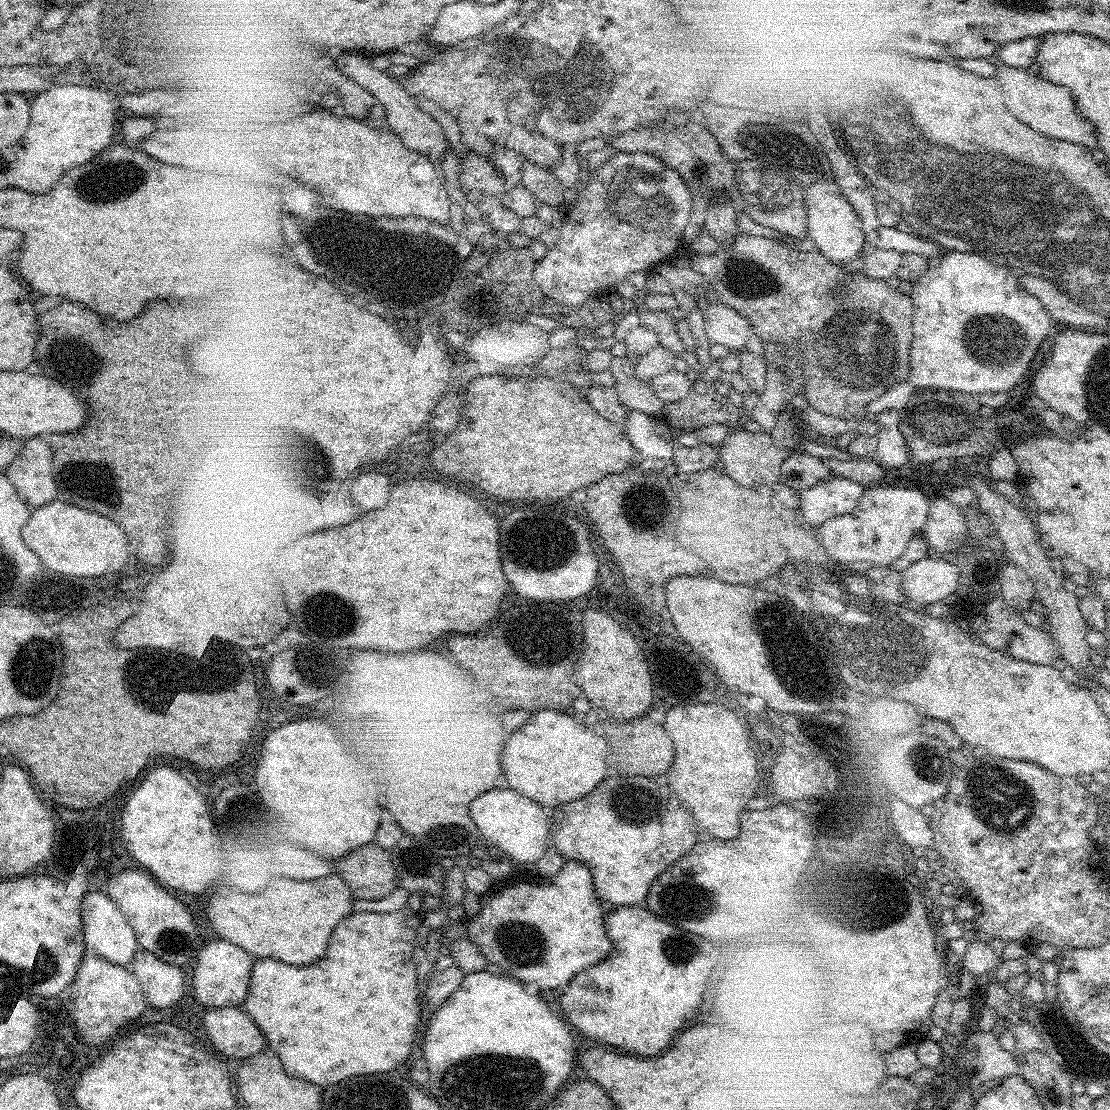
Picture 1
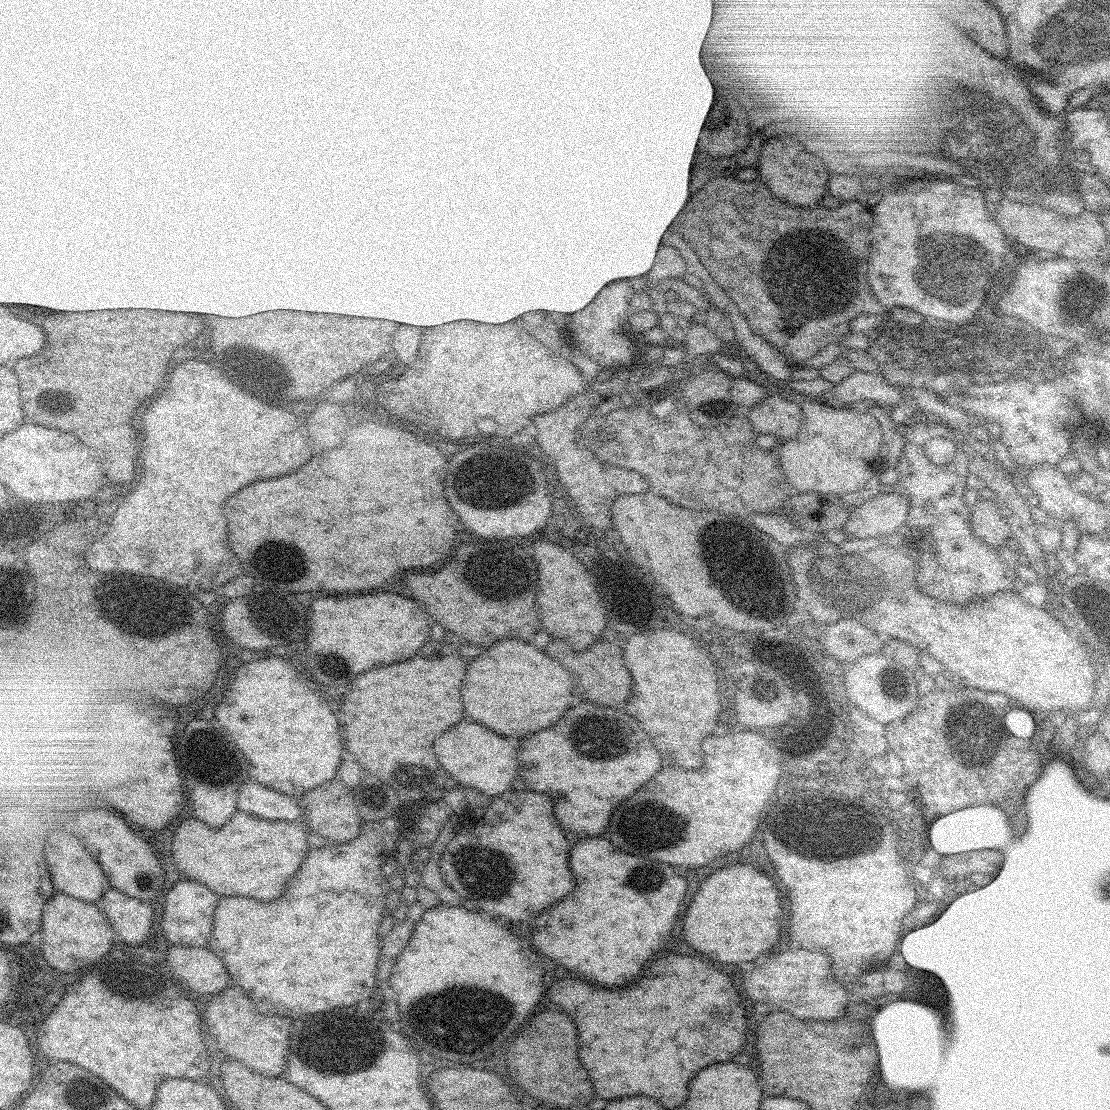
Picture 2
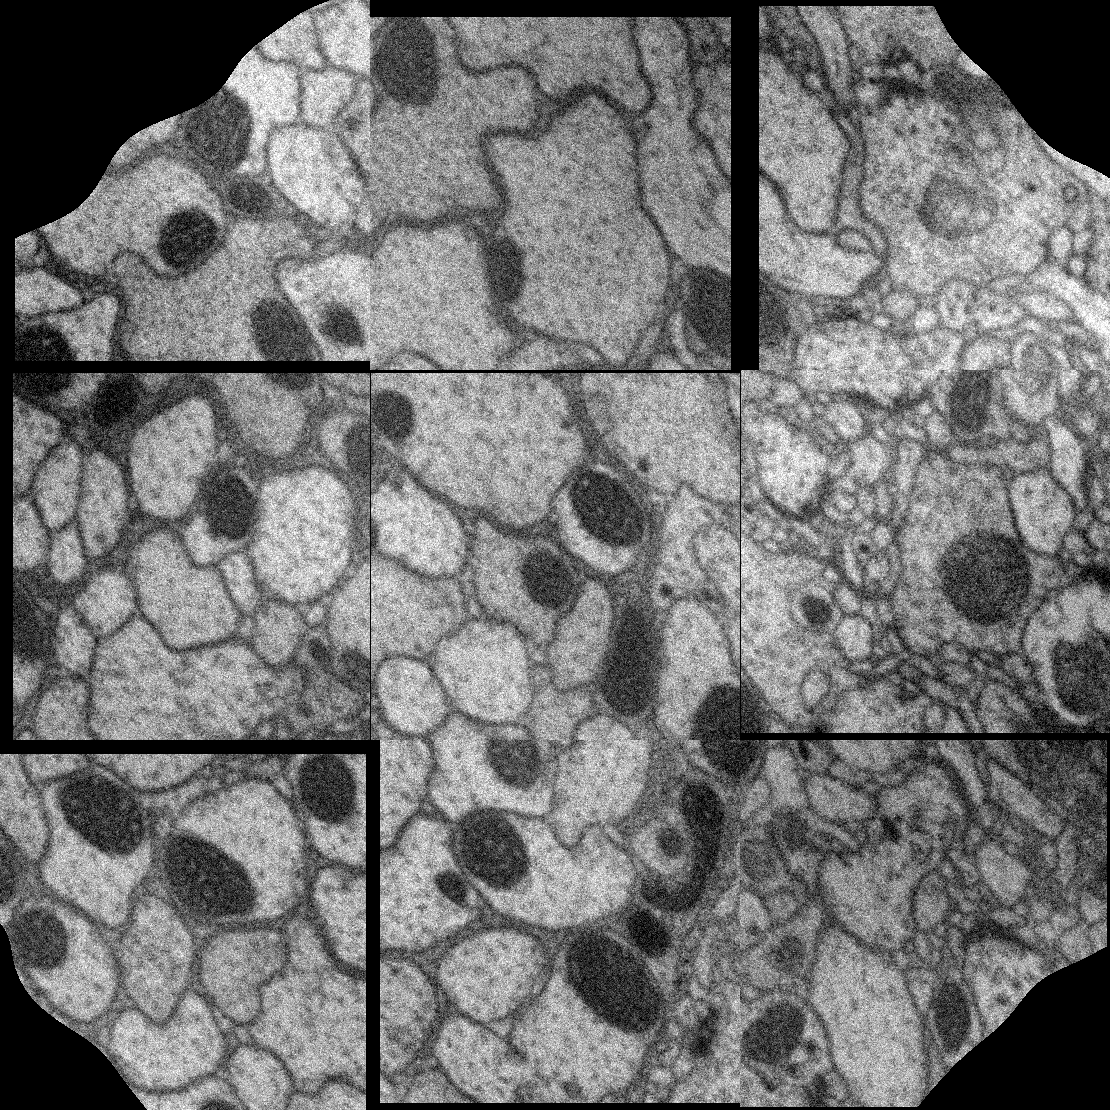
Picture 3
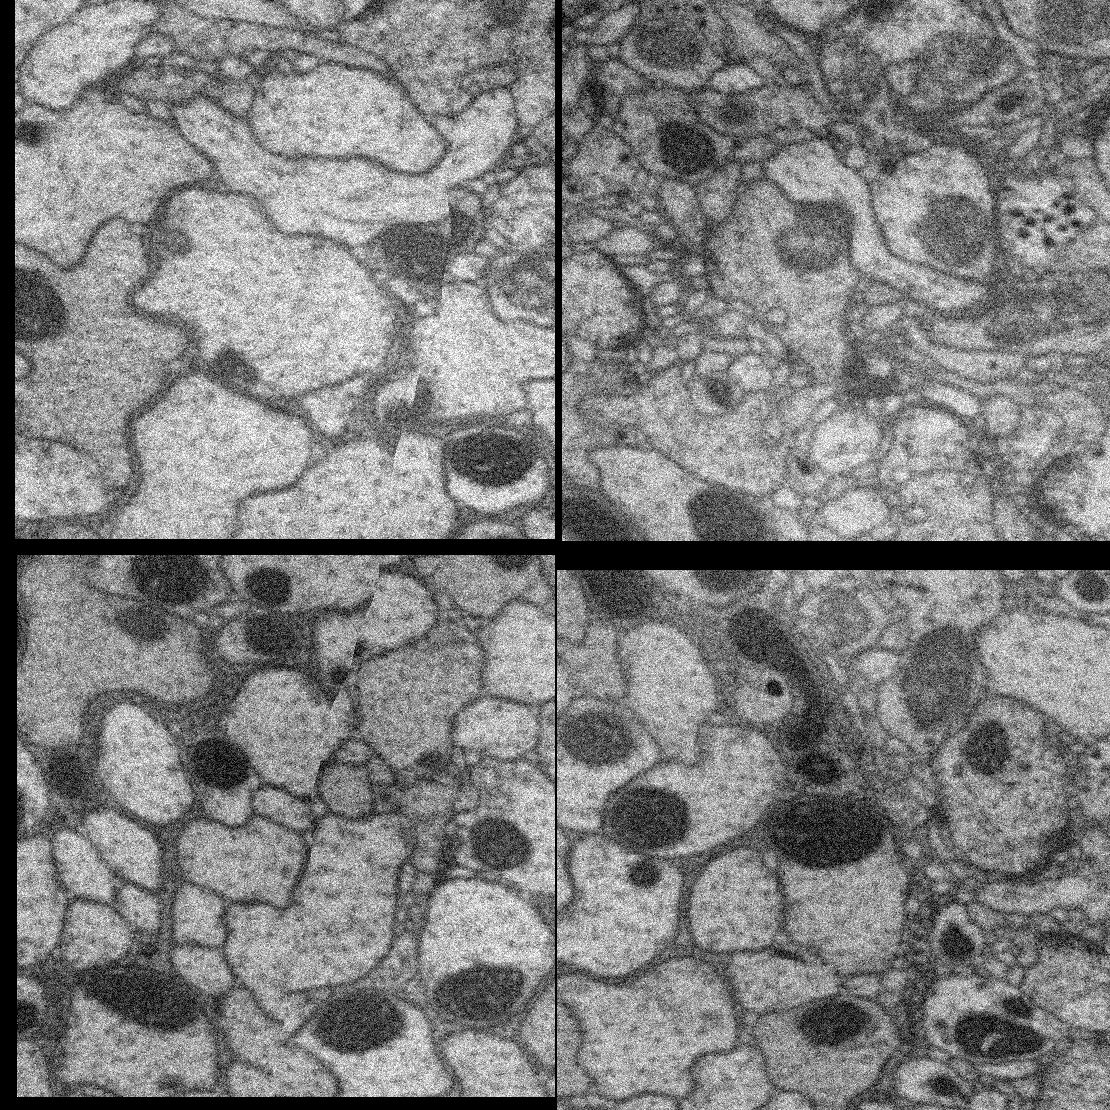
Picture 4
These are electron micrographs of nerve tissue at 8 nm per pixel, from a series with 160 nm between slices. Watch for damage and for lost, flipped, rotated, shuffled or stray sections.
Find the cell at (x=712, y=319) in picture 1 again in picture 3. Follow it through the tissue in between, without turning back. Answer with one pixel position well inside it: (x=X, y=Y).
(x=870, y=460)

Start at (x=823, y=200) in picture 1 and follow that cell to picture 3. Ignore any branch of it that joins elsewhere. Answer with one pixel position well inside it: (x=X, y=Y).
(x=1044, y=511)

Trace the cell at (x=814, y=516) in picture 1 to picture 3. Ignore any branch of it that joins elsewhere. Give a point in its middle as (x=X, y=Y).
(x=853, y=636)

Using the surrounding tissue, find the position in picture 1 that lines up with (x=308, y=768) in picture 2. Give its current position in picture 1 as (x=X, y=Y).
(x=340, y=825)

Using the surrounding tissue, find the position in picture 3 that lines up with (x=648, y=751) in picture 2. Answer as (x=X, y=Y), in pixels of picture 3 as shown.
(x=545, y=805)

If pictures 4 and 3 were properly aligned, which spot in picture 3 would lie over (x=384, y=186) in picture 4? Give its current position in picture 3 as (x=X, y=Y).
(x=767, y=222)

